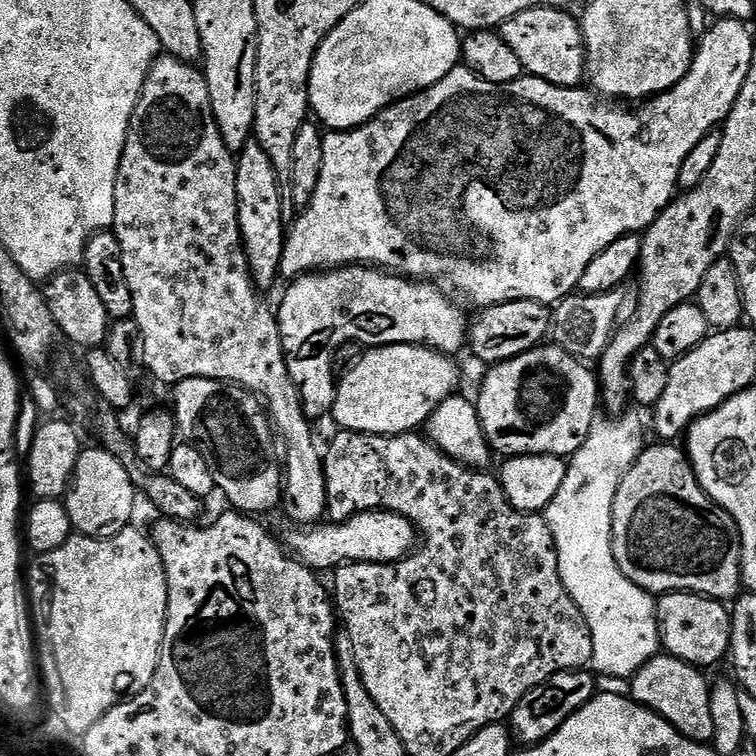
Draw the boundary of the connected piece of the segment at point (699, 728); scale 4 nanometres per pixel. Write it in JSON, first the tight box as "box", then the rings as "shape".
{"box":[631,654,714,744],"shape":[[[661,654],[650,658],[646,666],[639,668],[632,677],[631,699],[656,712],[666,722],[674,725],[686,738],[708,744],[714,738],[714,721],[710,715],[710,680],[694,664],[688,664],[682,658]]]}

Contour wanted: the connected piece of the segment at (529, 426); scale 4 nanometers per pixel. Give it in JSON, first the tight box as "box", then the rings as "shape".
{"box":[475,342,601,458],"shape":[[[548,342],[529,352],[518,354],[501,364],[493,364],[484,376],[484,385],[480,388],[480,397],[475,397],[476,413],[484,431],[484,437],[497,453],[504,452],[505,457],[546,454],[571,458],[586,442],[590,426],[598,418],[596,404],[601,403],[600,385],[595,371],[587,363],[562,351]]]}

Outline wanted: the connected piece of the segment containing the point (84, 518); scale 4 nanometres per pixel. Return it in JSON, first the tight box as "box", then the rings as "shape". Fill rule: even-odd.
{"box":[66,446,138,536],"shape":[[[95,446],[96,448],[85,447],[80,453],[78,462],[76,463],[76,472],[72,475],[72,483],[66,493],[66,503],[68,505],[68,513],[70,514],[70,522],[72,523],[73,529],[79,535],[82,536],[113,536],[118,534],[123,530],[123,528],[129,527],[133,523],[132,511],[136,508],[136,496],[138,500],[138,489],[135,484],[133,484],[130,474],[126,470],[126,466],[122,466],[120,459],[112,452],[108,452],[103,446]]]}

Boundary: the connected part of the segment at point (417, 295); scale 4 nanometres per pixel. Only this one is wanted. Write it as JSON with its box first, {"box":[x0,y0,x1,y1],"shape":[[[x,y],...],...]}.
{"box":[276,266,470,418],"shape":[[[345,266],[309,272],[289,284],[292,285],[280,300],[276,321],[280,323],[280,337],[290,378],[298,386],[304,413],[310,418],[327,417],[331,413],[338,383],[338,377],[332,370],[332,360],[336,357],[336,351],[351,340],[357,340],[368,348],[385,348],[388,344],[419,344],[445,354],[465,351],[468,343],[470,320],[464,317],[465,309],[431,282],[410,280],[371,266]]]}

